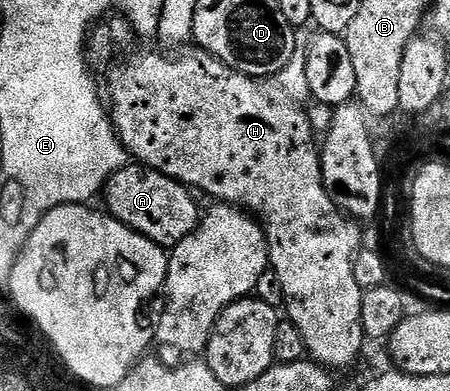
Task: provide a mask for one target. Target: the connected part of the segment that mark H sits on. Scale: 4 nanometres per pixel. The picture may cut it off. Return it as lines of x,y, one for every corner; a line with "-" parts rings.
124,17
103,18
88,35
86,62
104,88
104,99
108,104
110,121
114,124
114,131
118,134
118,140
126,147
127,156
133,157
143,167
151,167
168,177
172,177
176,182
184,184
185,187
191,188
195,192
203,191
204,194
211,195
214,201
218,203
228,203
253,213
258,222
261,223
262,230
266,233
266,246
270,248
269,266
276,273
276,277
280,277
280,282
284,285
285,314
287,311
290,314
287,315
289,322
294,323
296,329
300,329
300,337
304,337
307,356
313,359
315,363
321,363
323,367
331,369
352,366
362,351
362,343
364,344
362,322
360,321
363,291
360,289
360,285
356,285
356,273
354,272
354,256
358,254
364,240
362,240
362,231
358,228
361,226
339,211
322,183
322,161
319,148
316,146
316,139
314,143
314,131
310,128
309,117
302,112
301,106
289,101
277,103
276,100
269,99
258,88
261,86
249,75
242,75
238,71
233,71
228,65
220,62
216,56
209,55
206,51
182,49
179,50
182,51
179,55
161,55
160,52
149,51
148,48
141,47
141,45
146,46
140,42
140,37

